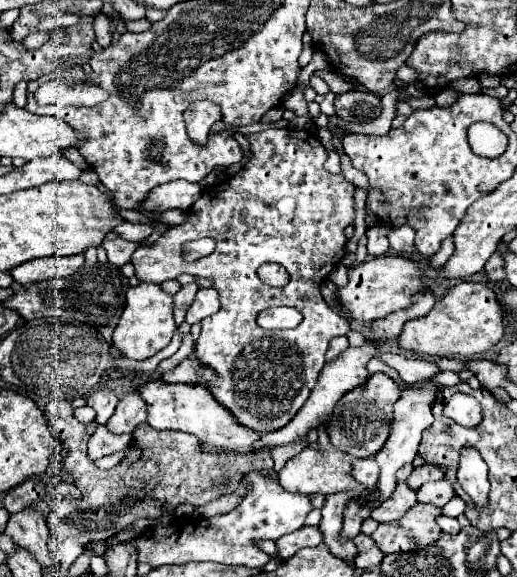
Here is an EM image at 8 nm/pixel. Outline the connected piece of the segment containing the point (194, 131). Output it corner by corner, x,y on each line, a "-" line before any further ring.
196,102
190,104
190,108
184,112
184,120
188,126
188,136
198,142
204,144
208,138
208,130
210,126
220,118
220,108
216,104
210,102

